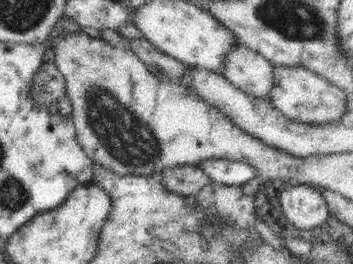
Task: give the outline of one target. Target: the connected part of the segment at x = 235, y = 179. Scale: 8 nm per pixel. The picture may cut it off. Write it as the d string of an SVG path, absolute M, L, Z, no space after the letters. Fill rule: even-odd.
M216 159L199 161L196 164L212 182L224 185L242 186L250 179L260 179L259 173L243 161Z

